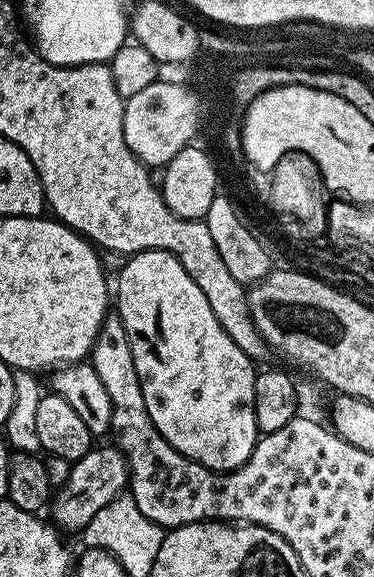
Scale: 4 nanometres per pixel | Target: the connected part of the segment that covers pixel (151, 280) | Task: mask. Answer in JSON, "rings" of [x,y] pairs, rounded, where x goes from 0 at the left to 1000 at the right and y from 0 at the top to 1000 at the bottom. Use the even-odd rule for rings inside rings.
{"rings":[[[388,433],[353,442],[318,473],[313,496],[307,489],[307,544],[340,575],[340,596],[350,596],[350,617],[361,624],[361,645],[372,645],[382,700],[393,700],[404,735],[425,742],[457,776],[553,813],[599,818],[639,811],[687,775],[693,757],[676,705],[690,650],[676,641],[679,622],[660,619],[650,603],[596,575],[586,555],[575,555],[575,541],[564,541],[564,527],[553,527],[553,513],[543,513],[532,492],[511,485],[465,440]]]}

